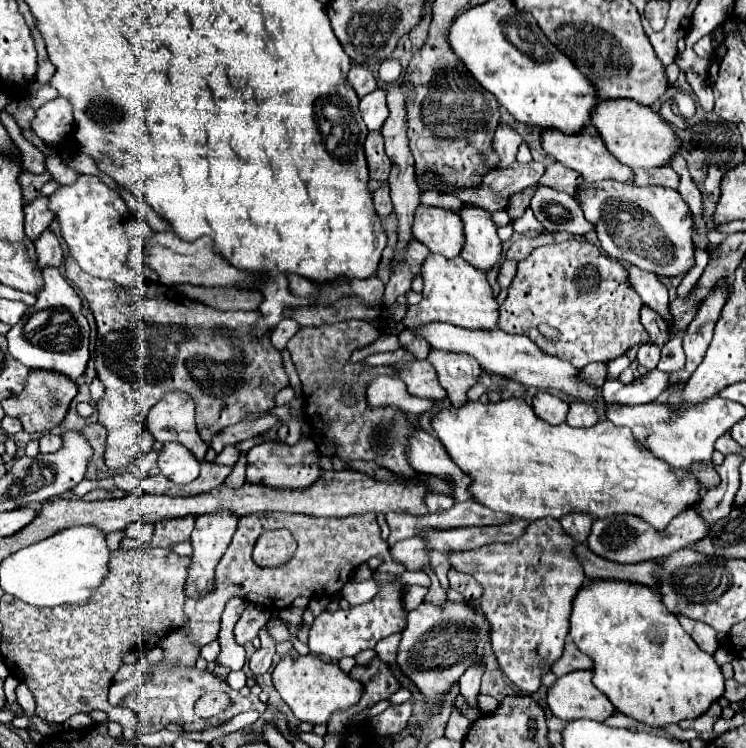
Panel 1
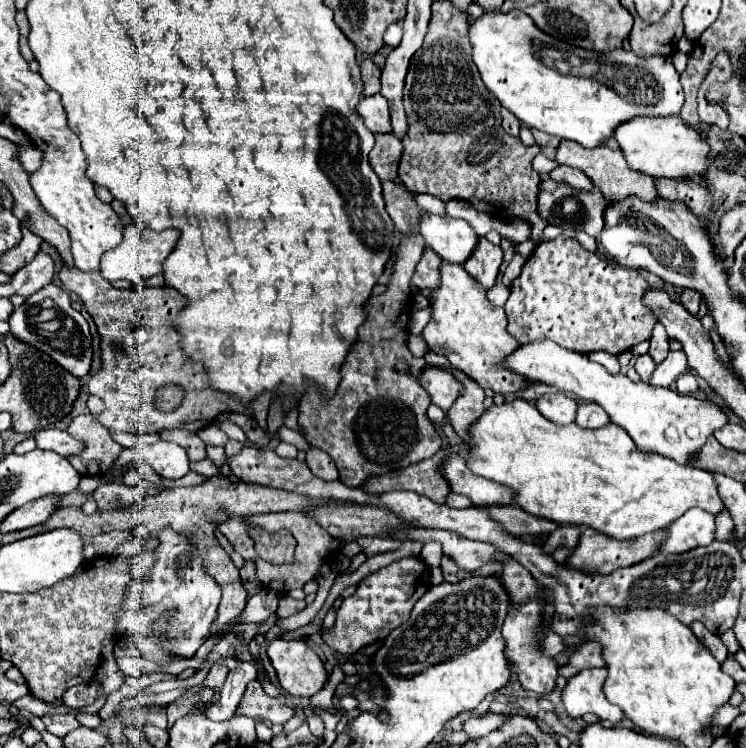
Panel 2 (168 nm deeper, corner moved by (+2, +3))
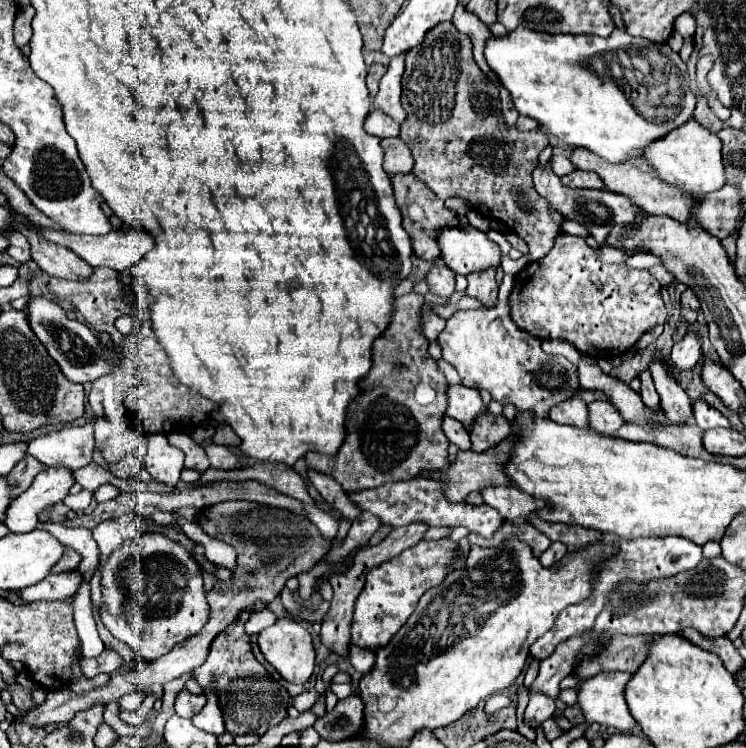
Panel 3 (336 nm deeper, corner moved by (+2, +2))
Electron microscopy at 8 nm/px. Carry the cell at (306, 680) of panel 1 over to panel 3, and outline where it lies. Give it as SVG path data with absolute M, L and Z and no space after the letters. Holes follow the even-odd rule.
M278 618L272 626L264 628L258 634L258 646L264 658L282 674L284 680L292 684L304 684L314 672L314 646L312 646L312 636L308 634L306 628L302 628L298 622L292 618Z

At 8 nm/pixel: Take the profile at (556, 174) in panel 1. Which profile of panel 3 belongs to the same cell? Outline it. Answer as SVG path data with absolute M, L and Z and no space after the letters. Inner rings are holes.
M574 170L566 176L562 176L560 180L562 180L562 184L572 186L572 188L606 188L598 174L584 172L584 170Z

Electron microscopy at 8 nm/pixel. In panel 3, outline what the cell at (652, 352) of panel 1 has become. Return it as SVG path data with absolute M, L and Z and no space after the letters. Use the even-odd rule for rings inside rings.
M648 370L640 372L640 382L642 382L640 396L642 396L644 406L648 406L652 412L658 412L660 410L660 398L658 398L658 392L654 390L654 382L652 382Z

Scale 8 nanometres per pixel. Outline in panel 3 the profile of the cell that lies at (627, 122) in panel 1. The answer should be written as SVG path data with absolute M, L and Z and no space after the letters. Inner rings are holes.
M690 120L686 126L672 130L662 142L656 142L646 150L646 162L658 170L658 176L682 190L694 190L696 194L710 194L720 190L726 184L722 154L720 154L720 138L700 126L696 120Z

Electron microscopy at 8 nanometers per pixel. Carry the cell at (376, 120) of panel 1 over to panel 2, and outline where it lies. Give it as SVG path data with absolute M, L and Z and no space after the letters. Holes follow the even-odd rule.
M376 93L370 97L364 97L358 105L356 111L364 117L366 127L372 133L390 133L390 111L388 111L388 101Z

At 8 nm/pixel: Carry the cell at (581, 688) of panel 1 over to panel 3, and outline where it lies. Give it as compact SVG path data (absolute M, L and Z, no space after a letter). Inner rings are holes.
M600 672L582 684L578 704L588 724L598 722L614 726L620 732L630 732L636 726L624 698L624 688L630 676L630 672Z

